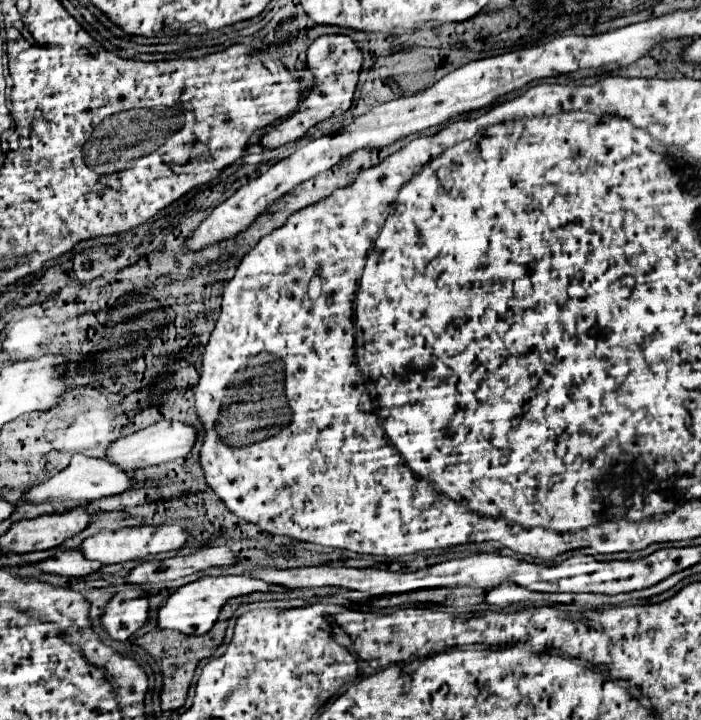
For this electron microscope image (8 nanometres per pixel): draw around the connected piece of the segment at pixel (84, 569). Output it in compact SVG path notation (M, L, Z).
M79 548L77 550L59 550L53 558L33 564L33 566L43 572L61 574L61 576L87 576L87 574L103 568L101 562L87 560Z

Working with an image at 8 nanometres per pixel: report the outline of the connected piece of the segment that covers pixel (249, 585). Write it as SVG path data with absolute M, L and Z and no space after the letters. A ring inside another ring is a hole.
M201 576L197 582L191 582L187 586L181 586L177 592L173 592L165 606L159 608L157 620L159 628L173 628L183 634L201 636L211 630L211 626L217 622L217 616L221 608L227 604L227 600L235 596L245 596L251 592L285 592L285 586L269 584L259 578L251 576Z

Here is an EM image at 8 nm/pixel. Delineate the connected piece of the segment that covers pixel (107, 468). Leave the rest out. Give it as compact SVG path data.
M77 454L71 458L69 468L65 468L63 472L59 472L57 476L53 476L47 482L33 486L25 496L31 504L41 504L47 500L49 502L55 502L55 500L95 500L95 498L103 498L103 496L121 494L133 486L135 486L135 478L131 474L127 474L125 470L121 470L117 464L113 464L109 460L87 458L83 454Z

